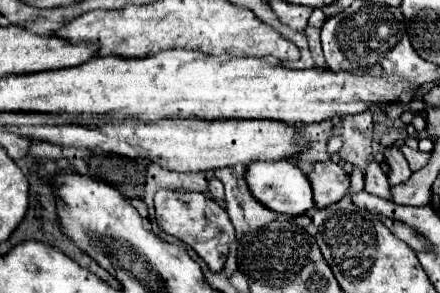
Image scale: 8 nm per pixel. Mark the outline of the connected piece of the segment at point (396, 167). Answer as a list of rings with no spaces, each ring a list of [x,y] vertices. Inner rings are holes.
[[[389,146],[389,148],[383,150],[383,156],[385,156],[385,160],[387,160],[389,168],[391,168],[389,170],[389,184],[391,186],[397,186],[397,184],[403,184],[405,180],[409,180],[409,176],[413,172],[409,170],[409,164],[407,164],[407,160],[405,160],[405,156],[403,156],[403,152],[399,148]]]

